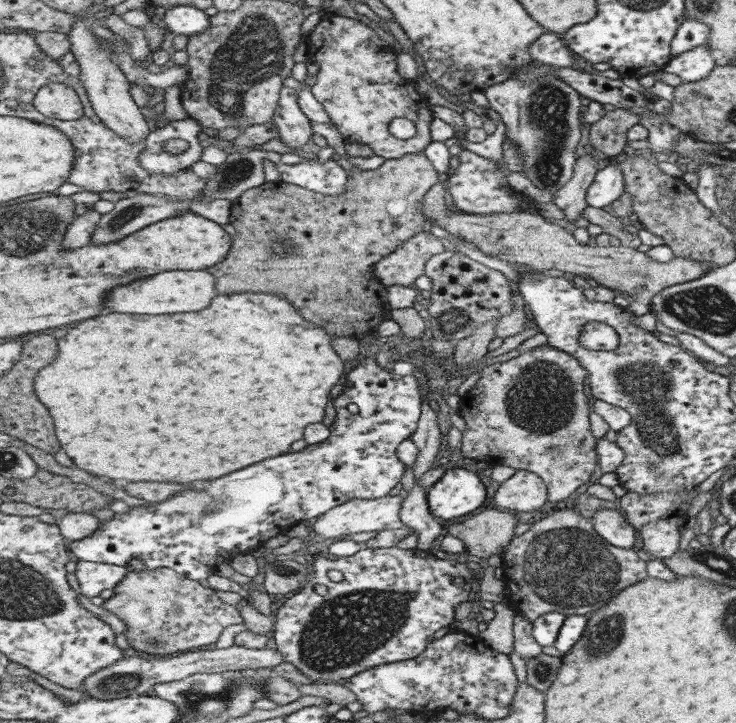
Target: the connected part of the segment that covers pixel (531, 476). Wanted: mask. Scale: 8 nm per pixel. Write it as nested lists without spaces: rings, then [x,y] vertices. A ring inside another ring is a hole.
[[[517,471],[509,480],[500,483],[494,502],[512,511],[535,514],[548,500],[547,483],[531,471]]]

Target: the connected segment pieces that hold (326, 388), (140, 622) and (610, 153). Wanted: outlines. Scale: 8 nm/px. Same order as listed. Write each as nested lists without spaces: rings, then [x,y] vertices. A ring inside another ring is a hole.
[[[245,292],[245,294],[227,294],[217,296],[211,308],[191,314],[161,314],[161,316],[143,316],[143,314],[107,314],[95,320],[85,320],[75,326],[63,340],[59,340],[59,358],[43,368],[35,377],[35,390],[47,408],[51,408],[57,436],[63,444],[63,450],[73,458],[74,467],[87,470],[97,476],[109,476],[113,480],[127,478],[131,482],[181,482],[189,485],[195,480],[213,480],[227,476],[235,470],[261,462],[265,458],[275,458],[287,454],[291,444],[303,438],[307,424],[321,422],[325,418],[325,408],[329,404],[329,394],[333,386],[339,386],[343,378],[345,362],[331,346],[331,334],[323,328],[303,320],[298,308],[292,302],[271,293]]]
[[[155,568],[151,571],[131,571],[128,576],[114,589],[114,595],[103,602],[105,609],[119,616],[129,629],[124,634],[128,646],[149,655],[173,655],[189,652],[193,648],[209,646],[219,642],[219,636],[227,626],[244,624],[241,607],[227,604],[219,598],[218,592],[203,582],[190,580],[178,574],[173,568]]]
[[[616,108],[612,112],[606,112],[602,119],[597,120],[597,122],[594,122],[590,125],[588,132],[589,145],[595,152],[601,153],[601,157],[611,159],[622,152],[627,143],[627,130],[638,122],[639,118],[637,118],[635,114],[631,114],[631,112],[626,111],[625,109]]]

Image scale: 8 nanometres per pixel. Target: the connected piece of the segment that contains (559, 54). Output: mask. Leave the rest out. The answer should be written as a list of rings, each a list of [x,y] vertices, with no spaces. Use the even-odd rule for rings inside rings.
[[[547,31],[538,42],[532,44],[530,53],[534,60],[547,66],[570,68],[573,64],[571,52],[561,41],[560,35],[553,32]]]

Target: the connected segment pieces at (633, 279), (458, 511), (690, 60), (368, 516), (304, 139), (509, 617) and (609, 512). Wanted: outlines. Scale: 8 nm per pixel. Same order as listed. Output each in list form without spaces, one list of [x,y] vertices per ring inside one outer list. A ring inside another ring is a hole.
[[[437,183],[434,187],[430,188],[425,198],[423,198],[423,213],[426,216],[426,220],[434,220],[435,225],[445,229],[448,233],[454,236],[462,236],[466,238],[468,242],[476,244],[476,248],[483,254],[493,256],[496,259],[505,260],[510,267],[516,266],[516,264],[526,264],[533,270],[561,270],[570,277],[578,275],[584,278],[588,278],[589,282],[595,285],[605,286],[612,291],[622,294],[630,301],[630,309],[634,315],[645,314],[650,312],[650,300],[651,297],[663,288],[668,286],[684,283],[690,280],[695,280],[700,276],[703,276],[704,272],[713,268],[707,267],[709,262],[693,260],[691,258],[685,258],[684,256],[674,256],[667,263],[657,263],[652,261],[645,255],[644,252],[636,251],[630,247],[623,247],[622,245],[615,243],[613,246],[599,247],[595,244],[581,245],[573,239],[571,231],[562,226],[559,222],[553,222],[552,220],[546,221],[543,216],[537,214],[537,212],[513,212],[513,213],[501,213],[494,215],[474,215],[467,212],[459,212],[449,208],[447,206],[447,196],[445,196],[445,186],[443,183]]]
[[[449,467],[428,490],[427,498],[435,516],[451,520],[481,508],[487,500],[487,488],[472,467]]]
[[[703,43],[670,57],[662,71],[678,76],[683,84],[689,84],[706,78],[714,68],[714,62],[710,48]]]
[[[396,490],[383,498],[355,498],[332,508],[325,515],[317,518],[313,525],[313,531],[323,538],[341,538],[349,534],[359,534],[359,532],[381,532],[387,529],[397,529],[404,527],[399,512],[403,504],[404,494]]]
[[[283,87],[278,111],[271,121],[281,133],[281,138],[278,138],[281,143],[294,150],[306,150],[304,146],[312,139],[313,126],[299,108],[298,93],[293,88]]]
[[[501,604],[492,605],[491,609],[496,612],[495,620],[488,622],[486,630],[477,635],[497,652],[511,654],[511,650],[515,650],[514,619],[517,613]]]
[[[615,509],[597,510],[591,522],[594,524],[595,532],[611,546],[623,549],[637,548],[634,528],[626,521],[624,515]]]

